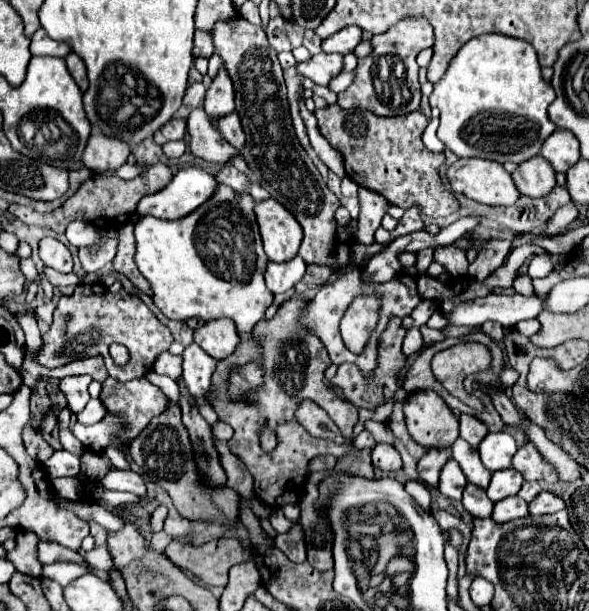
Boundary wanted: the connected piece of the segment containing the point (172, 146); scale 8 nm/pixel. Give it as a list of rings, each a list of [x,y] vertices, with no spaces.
[[[184,140],[170,141],[162,146],[163,152],[167,157],[179,158],[186,150],[186,143]]]

